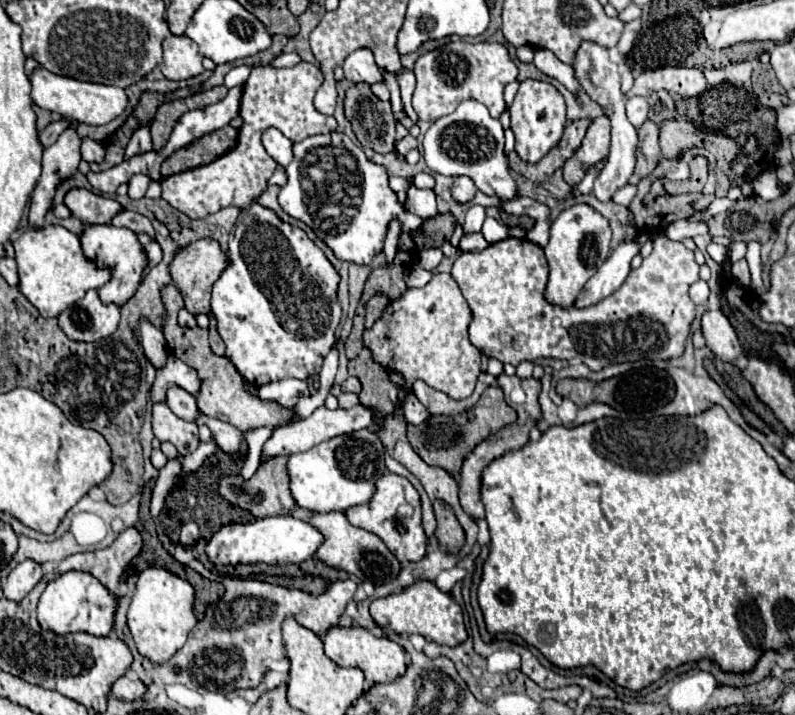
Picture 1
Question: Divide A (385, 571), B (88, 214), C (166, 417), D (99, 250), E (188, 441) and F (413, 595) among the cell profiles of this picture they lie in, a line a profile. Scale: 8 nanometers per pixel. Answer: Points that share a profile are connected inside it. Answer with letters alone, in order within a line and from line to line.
A
B
C E
D
F

